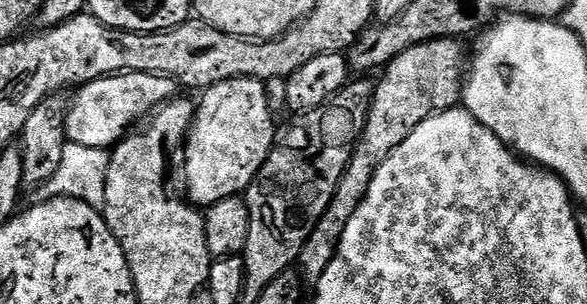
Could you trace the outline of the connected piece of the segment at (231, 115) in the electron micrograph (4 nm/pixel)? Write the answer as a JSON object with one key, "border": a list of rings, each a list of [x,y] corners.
{"border":[[[230,78],[201,95],[184,155],[184,190],[193,205],[208,208],[220,200],[245,195],[260,168],[264,168],[276,133],[266,86],[260,78]]]}

